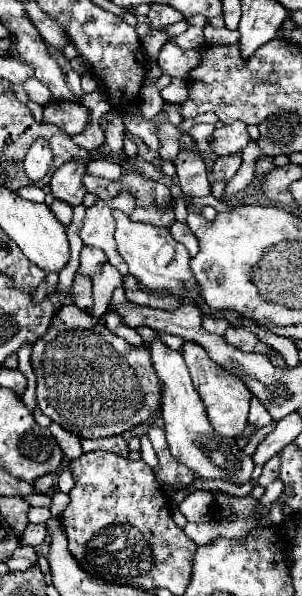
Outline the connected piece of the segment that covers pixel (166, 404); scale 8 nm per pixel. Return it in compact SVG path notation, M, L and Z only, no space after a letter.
M154 337L148 345L152 363L158 375L158 381L162 385L162 397L160 397L160 409L162 409L162 419L164 419L164 429L166 429L166 439L172 455L188 465L198 477L210 479L210 477L222 477L228 481L250 481L254 461L250 455L246 455L234 439L228 437L218 437L214 433L206 409L202 405L202 399L198 397L198 391L194 391L194 383L190 381L190 371L186 369L184 357L180 351L170 349L168 345L162 345L160 337Z

